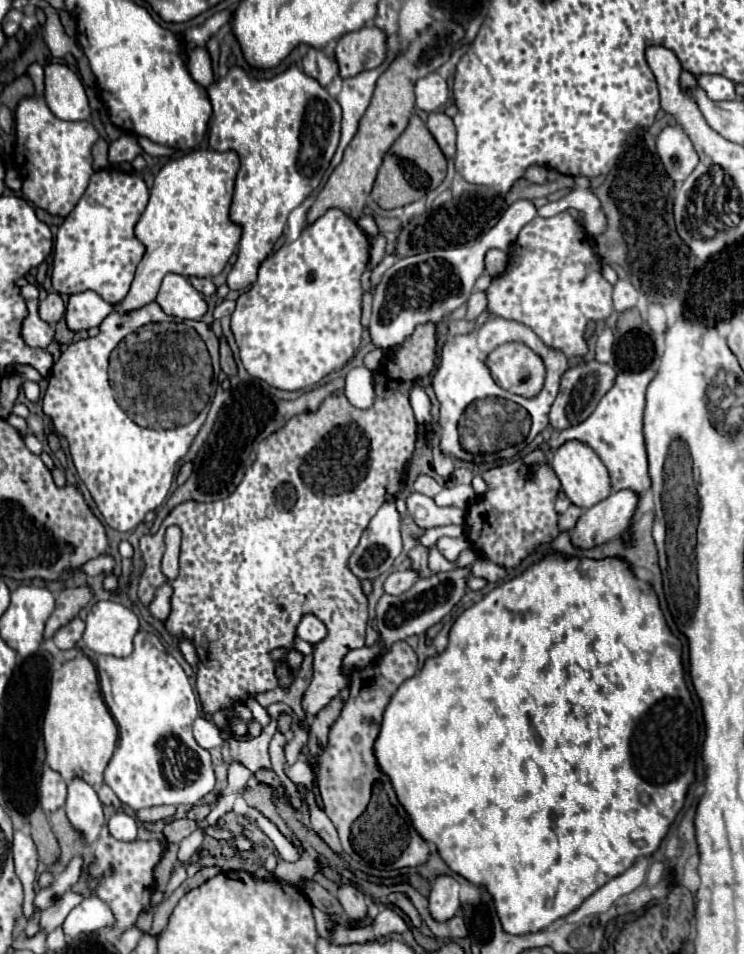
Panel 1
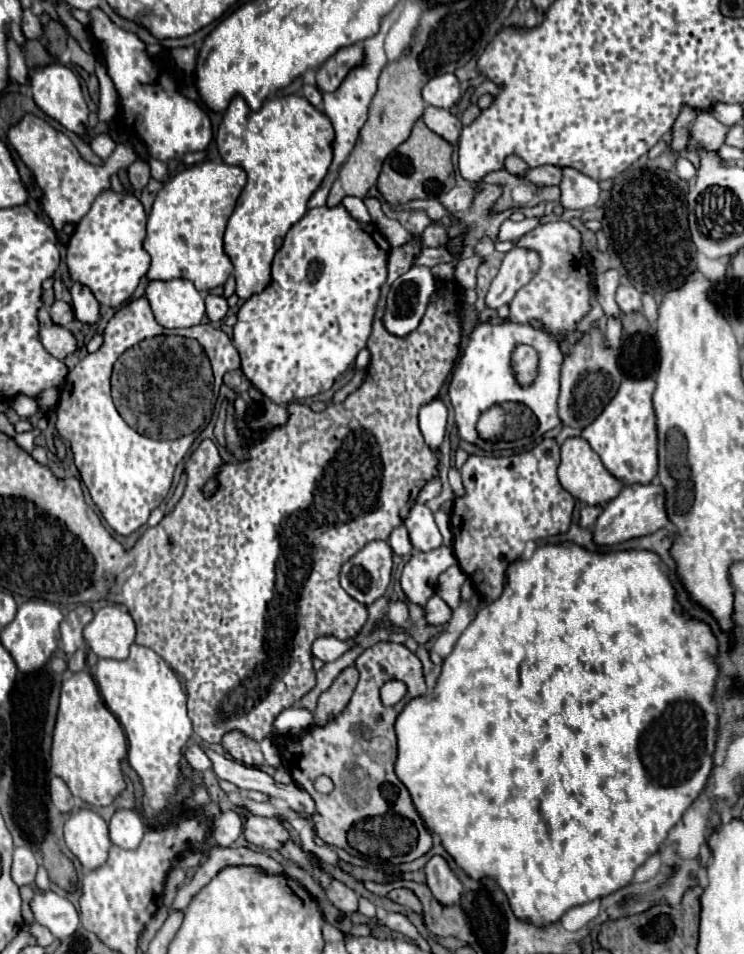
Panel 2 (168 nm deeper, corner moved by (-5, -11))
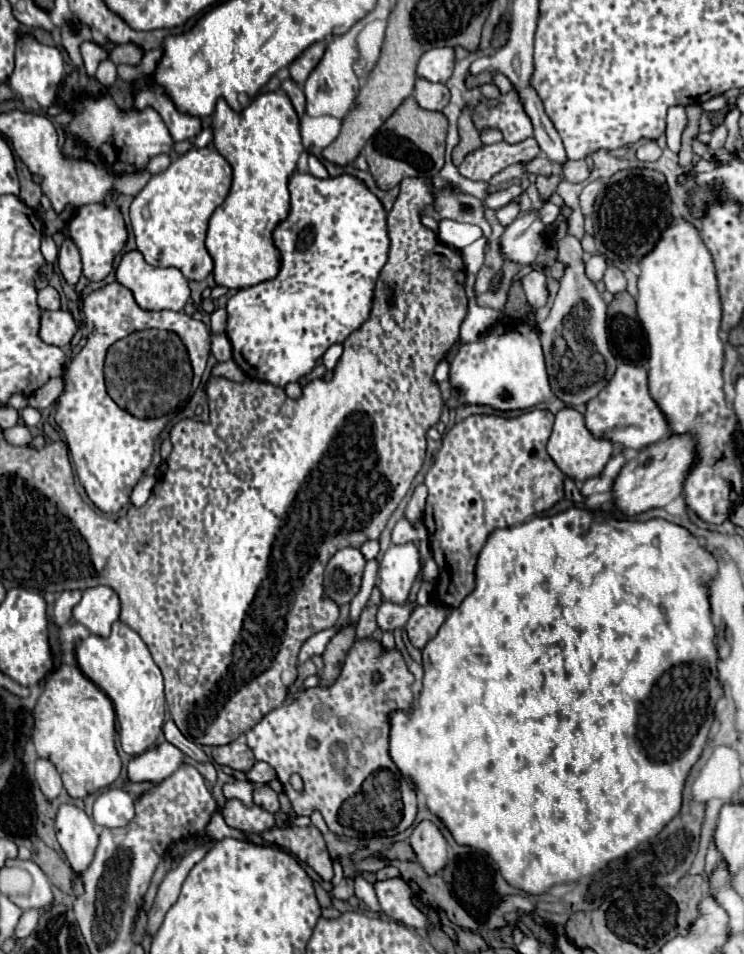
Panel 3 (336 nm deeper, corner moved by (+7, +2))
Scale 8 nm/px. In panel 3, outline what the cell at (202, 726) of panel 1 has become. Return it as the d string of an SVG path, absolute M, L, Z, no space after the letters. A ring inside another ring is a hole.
M161 742L147 752L133 756L127 766L127 778L131 782L151 782L159 784L171 776L181 764L185 754L169 742Z

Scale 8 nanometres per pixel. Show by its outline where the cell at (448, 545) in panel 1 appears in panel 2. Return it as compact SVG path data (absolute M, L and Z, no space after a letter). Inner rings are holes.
M439 547L427 553L413 553L401 575L401 587L407 599L425 605L427 599L433 595L437 577L451 565L457 565L457 559L447 547Z

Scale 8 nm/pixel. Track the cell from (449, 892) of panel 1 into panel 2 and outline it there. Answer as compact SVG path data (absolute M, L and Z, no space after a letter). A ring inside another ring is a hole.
M433 857L425 867L425 875L427 875L427 885L433 897L441 905L449 907L459 903L463 887L443 857Z

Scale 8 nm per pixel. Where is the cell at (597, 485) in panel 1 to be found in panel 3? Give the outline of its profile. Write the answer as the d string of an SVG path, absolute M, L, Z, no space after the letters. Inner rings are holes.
M565 406L565 408L561 408L561 410L555 414L555 426L553 426L553 434L551 434L549 444L547 444L547 452L549 452L549 456L555 460L555 464L561 468L561 472L563 472L565 476L573 478L575 482L583 482L583 480L587 480L587 478L599 476L601 470L605 468L605 464L609 462L613 450L615 450L615 446L613 446L611 440L595 438L595 436L587 430L583 414L577 412L575 408Z

